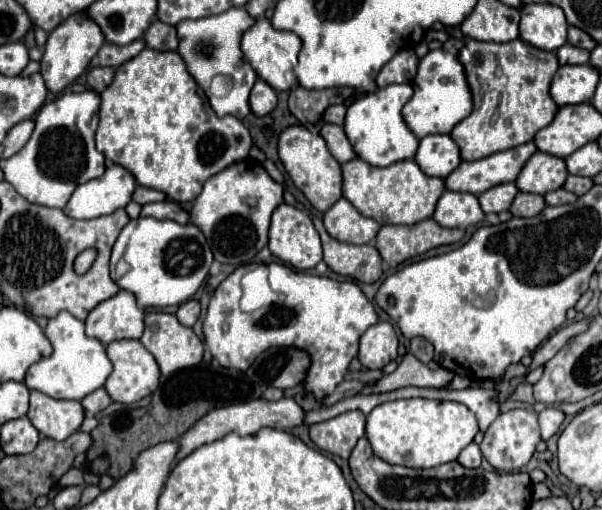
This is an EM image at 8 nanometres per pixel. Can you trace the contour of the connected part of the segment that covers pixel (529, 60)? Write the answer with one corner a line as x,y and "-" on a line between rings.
470,39
464,45
464,49
460,51
460,61
466,69
466,79
468,79
468,85
470,85
470,91
474,97
474,109
472,109
470,117
460,121
450,133
450,137
460,147
462,161
484,159
492,153
506,151
506,149
518,147
522,143
528,143
534,139
534,135
542,127
546,127
554,119
558,105
550,97
550,83
552,83
556,69
560,67
554,51
536,49
528,43
524,43
522,39
514,39
510,43
480,43
480,41

